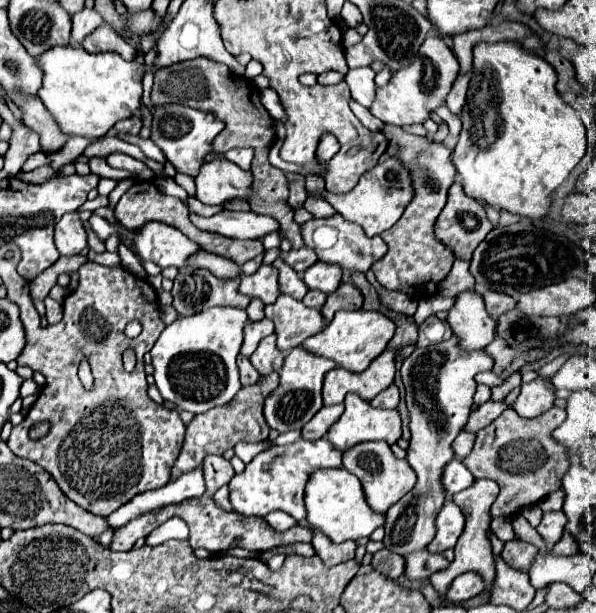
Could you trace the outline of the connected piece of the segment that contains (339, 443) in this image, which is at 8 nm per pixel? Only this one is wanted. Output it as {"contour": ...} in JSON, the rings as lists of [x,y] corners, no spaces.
{"contour":[[[346,394],[346,410],[328,430],[326,438],[338,448],[348,450],[352,444],[384,440],[394,444],[402,436],[402,420],[398,410],[382,410],[370,406],[358,394]]]}

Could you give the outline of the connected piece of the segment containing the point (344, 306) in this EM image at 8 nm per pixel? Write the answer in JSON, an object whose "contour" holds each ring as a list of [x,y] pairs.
{"contour":[[[340,284],[332,294],[328,294],[326,304],[322,306],[322,316],[330,322],[338,310],[360,310],[362,294],[354,284]]]}

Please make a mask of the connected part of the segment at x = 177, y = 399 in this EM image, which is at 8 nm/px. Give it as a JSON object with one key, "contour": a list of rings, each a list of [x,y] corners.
{"contour":[[[224,306],[208,308],[186,318],[180,316],[170,326],[166,326],[150,350],[154,380],[162,398],[176,404],[178,410],[188,410],[192,414],[206,412],[232,400],[242,388],[236,356],[242,346],[242,328],[246,320],[248,316],[242,308]]]}

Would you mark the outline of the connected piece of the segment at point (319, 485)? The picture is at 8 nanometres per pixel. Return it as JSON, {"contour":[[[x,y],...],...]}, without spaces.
{"contour":[[[346,468],[336,470],[318,470],[306,484],[306,508],[308,508],[308,522],[320,528],[334,544],[346,540],[360,540],[368,538],[376,528],[384,526],[386,514],[374,512],[362,492],[360,480],[346,472]]]}

